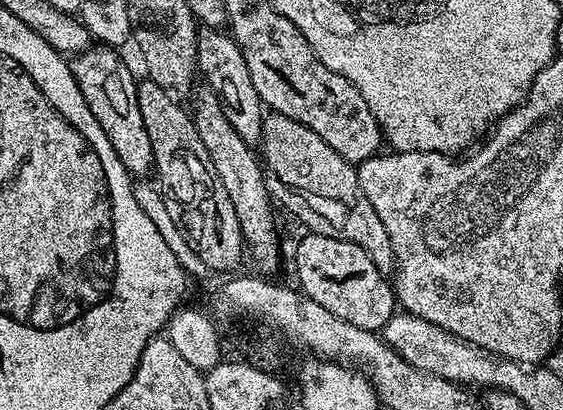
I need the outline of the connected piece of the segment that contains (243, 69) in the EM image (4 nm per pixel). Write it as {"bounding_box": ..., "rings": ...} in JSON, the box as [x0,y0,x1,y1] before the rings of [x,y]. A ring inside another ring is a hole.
{"bounding_box":[196,27,266,145],"rings":[[[197,27],[196,67],[199,75],[208,79],[205,80],[207,87],[216,92],[218,102],[222,104],[222,114],[226,114],[230,126],[234,126],[239,137],[247,144],[255,145],[262,134],[266,109],[258,90],[254,90],[254,81],[250,78],[246,58],[242,58],[242,50],[231,31],[224,28]]]}

